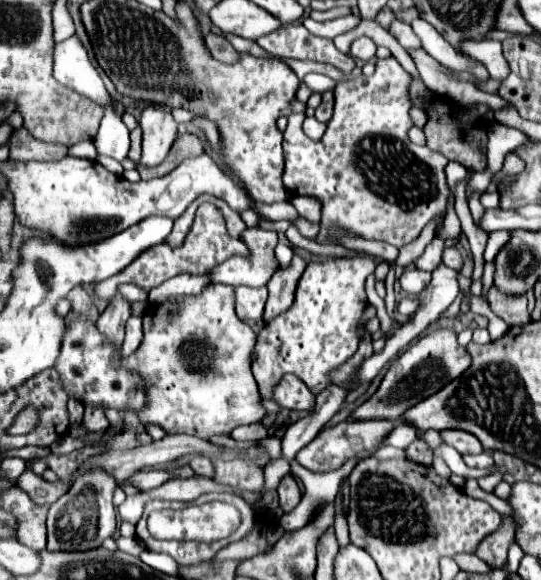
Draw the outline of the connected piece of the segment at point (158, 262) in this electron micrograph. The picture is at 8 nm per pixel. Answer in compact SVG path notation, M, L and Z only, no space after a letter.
M201 204L197 208L191 232L187 234L187 238L185 238L185 242L181 246L159 244L155 248L147 248L147 252L143 252L139 258L135 258L123 272L119 272L119 274L103 280L103 282L97 282L95 284L95 294L99 298L111 300L115 290L117 290L117 286L125 284L125 282L133 282L133 284L143 286L145 290L151 290L153 286L159 286L161 282L165 282L165 280L169 280L169 278L173 278L177 274L185 274L185 272L203 274L203 272L211 270L215 264L221 264L221 262L225 262L231 256L247 258L247 256L251 256L251 250L247 248L247 244L241 238L229 236L225 220L223 220L223 214L219 212L219 208L215 208L213 204Z

